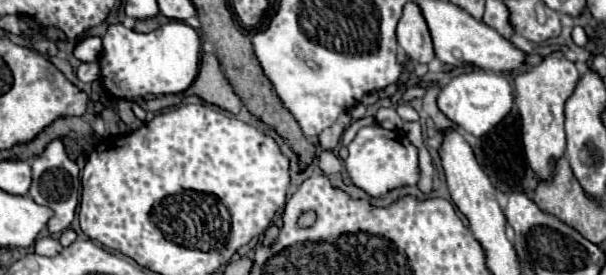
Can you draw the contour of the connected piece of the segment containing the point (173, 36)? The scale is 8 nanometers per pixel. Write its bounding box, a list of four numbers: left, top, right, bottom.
[101,21,201,99]

